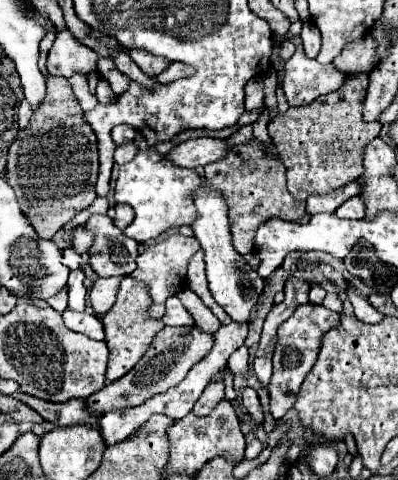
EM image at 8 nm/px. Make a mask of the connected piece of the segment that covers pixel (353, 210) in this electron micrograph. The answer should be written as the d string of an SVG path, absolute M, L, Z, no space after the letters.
M351 197L335 211L335 215L343 217L343 219L363 219L365 217L365 203L359 197Z

